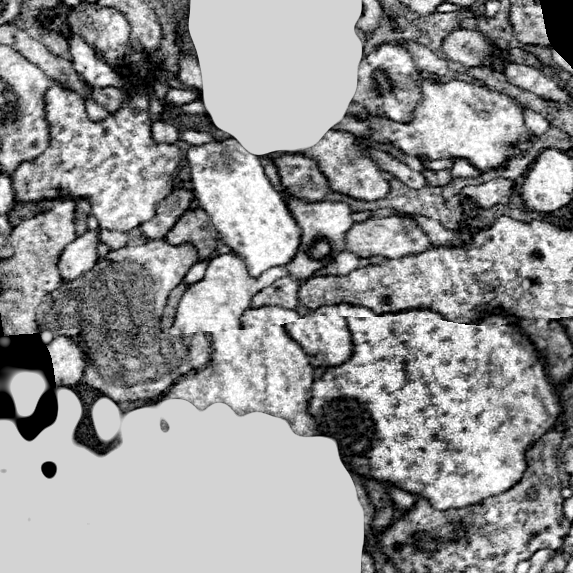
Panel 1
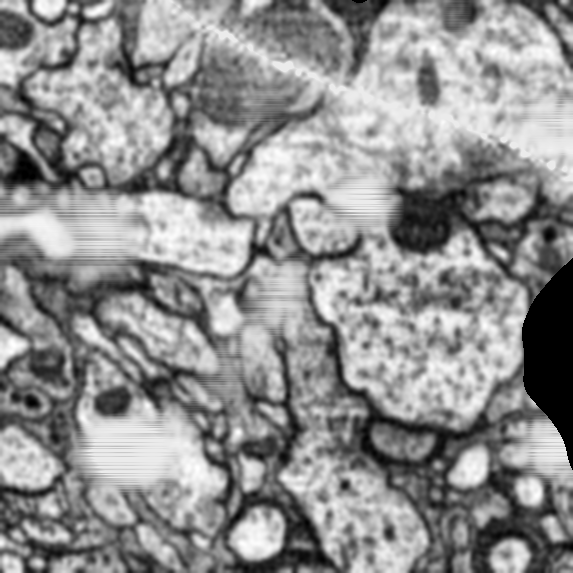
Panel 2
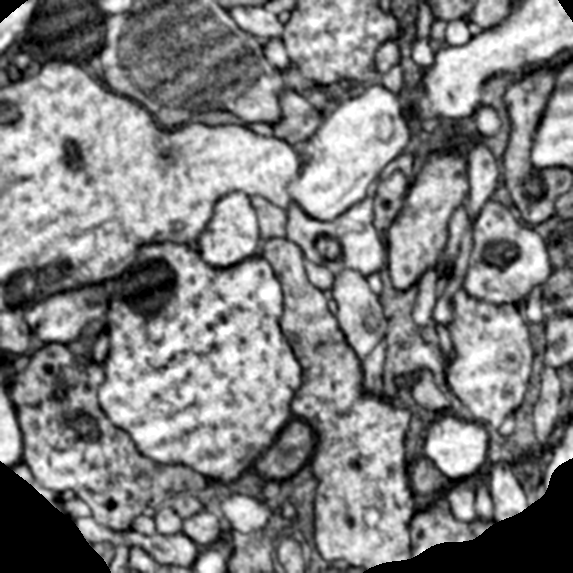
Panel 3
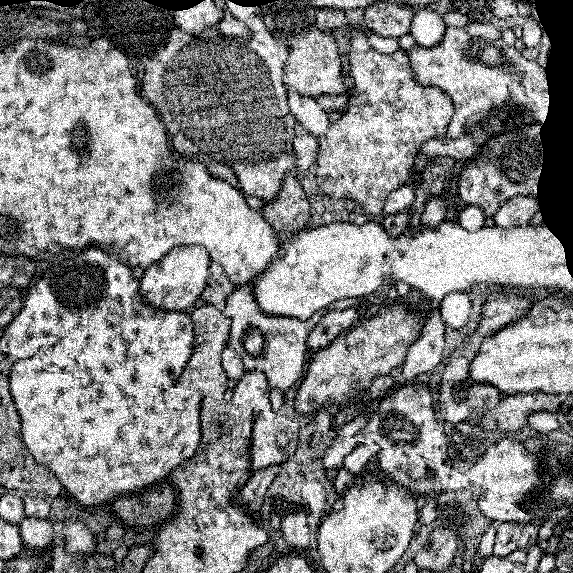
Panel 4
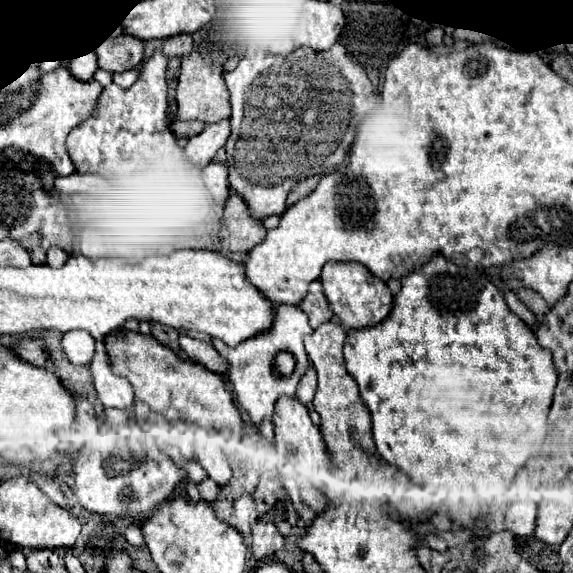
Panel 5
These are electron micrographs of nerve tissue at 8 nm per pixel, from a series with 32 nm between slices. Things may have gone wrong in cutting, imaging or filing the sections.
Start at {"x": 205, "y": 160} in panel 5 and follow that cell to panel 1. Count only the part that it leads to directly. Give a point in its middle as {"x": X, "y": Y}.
{"x": 80, "y": 256}

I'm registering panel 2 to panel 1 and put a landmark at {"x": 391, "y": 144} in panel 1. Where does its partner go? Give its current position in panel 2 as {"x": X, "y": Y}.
{"x": 173, "y": 392}

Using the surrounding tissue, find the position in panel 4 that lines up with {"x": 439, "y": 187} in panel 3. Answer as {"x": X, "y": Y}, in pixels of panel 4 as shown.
{"x": 380, "y": 344}

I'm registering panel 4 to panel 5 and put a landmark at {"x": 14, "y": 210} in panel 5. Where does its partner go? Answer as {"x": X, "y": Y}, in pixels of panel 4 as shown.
{"x": 510, "y": 167}

